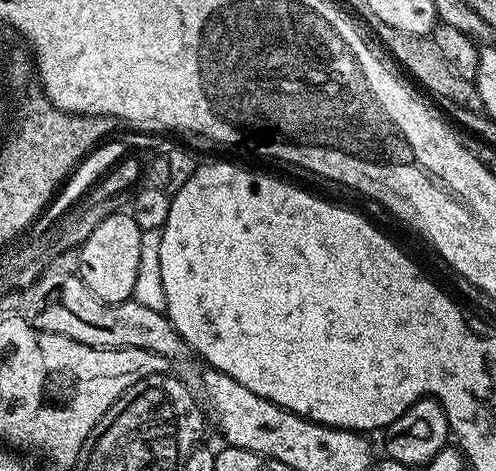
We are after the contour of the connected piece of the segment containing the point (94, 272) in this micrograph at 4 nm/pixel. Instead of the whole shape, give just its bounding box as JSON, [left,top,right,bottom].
[79,213,142,302]

